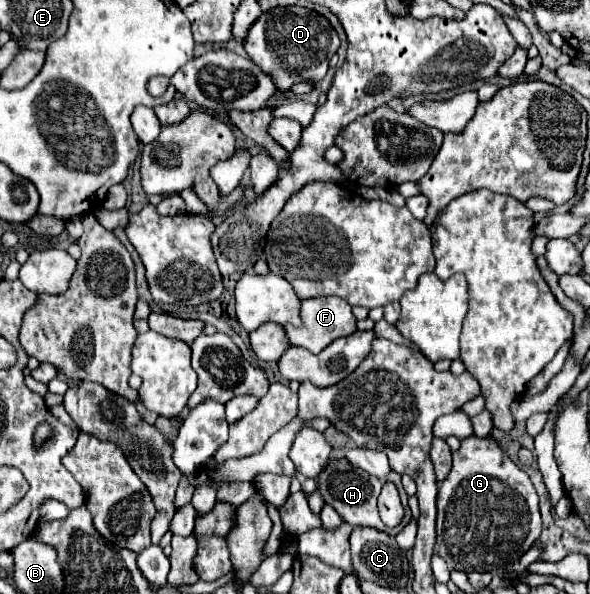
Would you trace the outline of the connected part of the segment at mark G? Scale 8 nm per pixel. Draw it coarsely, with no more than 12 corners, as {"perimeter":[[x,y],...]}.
{"perimeter":[[461,439],[437,495],[437,553],[495,575],[541,535],[529,475]]}

